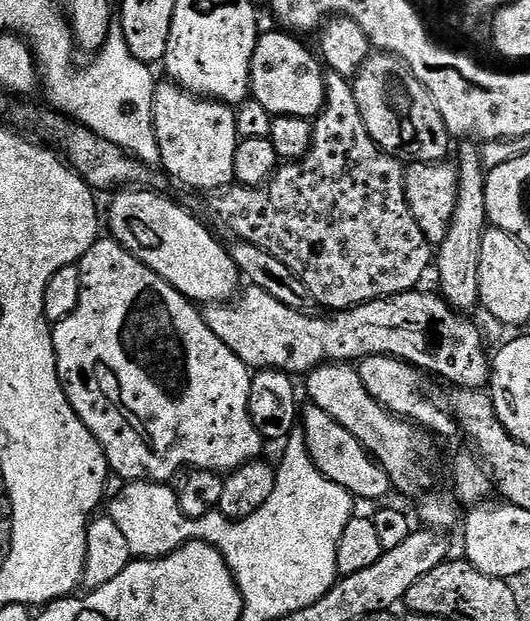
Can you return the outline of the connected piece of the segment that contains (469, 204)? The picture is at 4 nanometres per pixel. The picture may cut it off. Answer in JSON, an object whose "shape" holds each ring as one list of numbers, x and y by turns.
{"shape":[[463,143,459,149,459,161,457,168,459,170,459,190,457,191,457,207,453,211,453,219,445,239,437,246,437,269,439,265,439,286,438,292,444,301,448,301,451,308,464,314,470,314,470,309,478,310,479,288,477,287,477,263,481,257,481,235,489,227,489,218,487,216,487,204,485,203,485,187,487,178,483,167,483,160,479,158,480,146,475,143]]}

